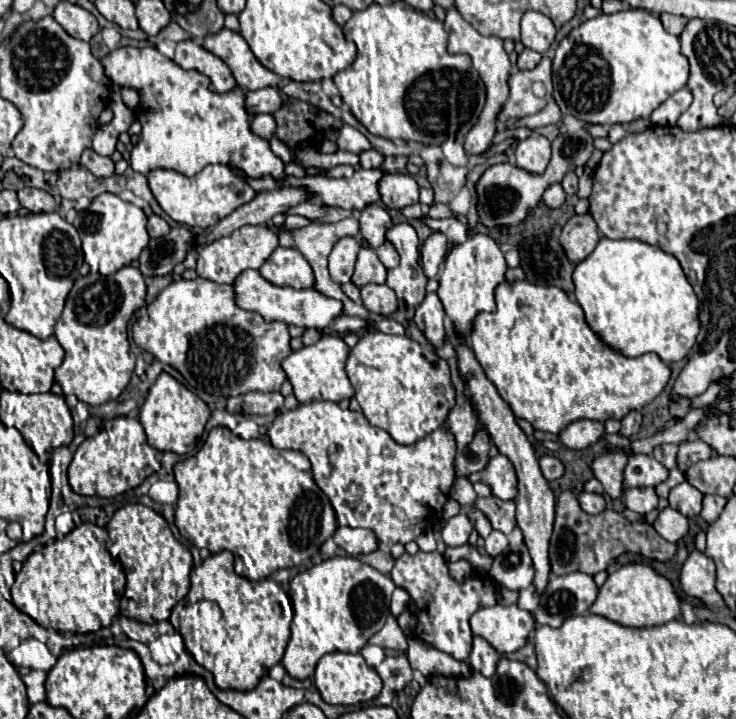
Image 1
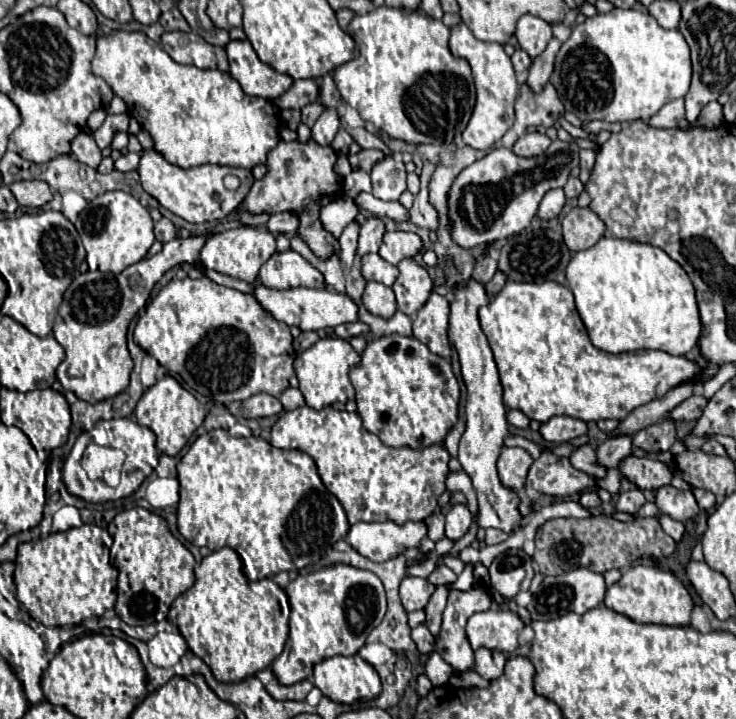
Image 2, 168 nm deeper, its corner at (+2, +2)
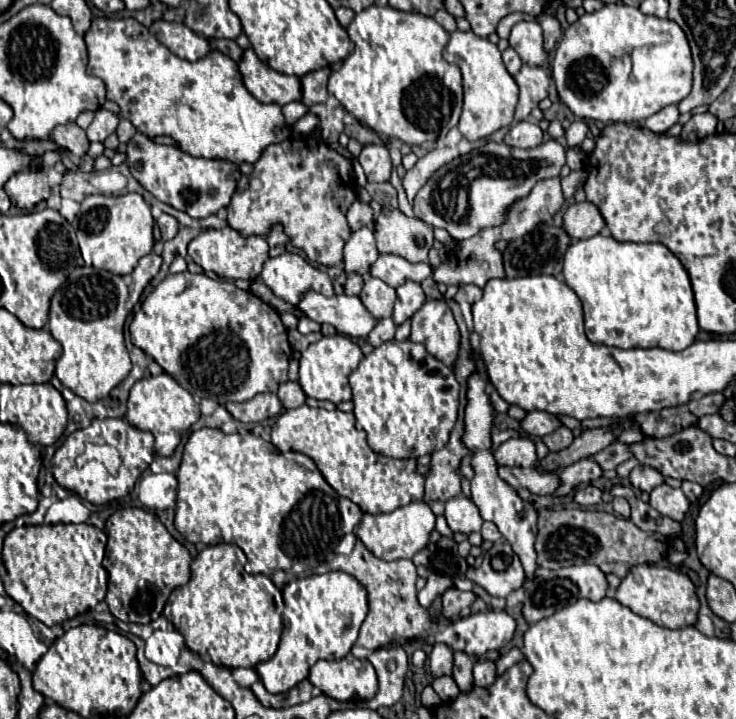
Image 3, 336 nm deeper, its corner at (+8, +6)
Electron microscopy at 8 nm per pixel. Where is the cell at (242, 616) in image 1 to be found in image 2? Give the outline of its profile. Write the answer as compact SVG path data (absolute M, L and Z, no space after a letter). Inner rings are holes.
M231 548L205 556L195 568L195 576L195 584L177 596L168 614L193 654L213 670L219 682L239 682L269 668L283 652L289 634L290 604L285 591L272 578L251 582L243 574L239 554Z

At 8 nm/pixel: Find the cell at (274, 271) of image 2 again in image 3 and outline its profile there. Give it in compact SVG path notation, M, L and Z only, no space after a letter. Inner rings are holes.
M283 252L275 258L269 258L263 264L259 278L277 298L283 298L289 304L299 302L307 290L315 290L327 296L333 294L329 276L293 252Z

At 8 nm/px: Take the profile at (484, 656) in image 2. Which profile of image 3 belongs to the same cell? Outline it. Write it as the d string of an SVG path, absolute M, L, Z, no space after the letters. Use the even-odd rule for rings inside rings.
M475 660L473 676L477 686L489 686L495 680L495 662L493 660Z

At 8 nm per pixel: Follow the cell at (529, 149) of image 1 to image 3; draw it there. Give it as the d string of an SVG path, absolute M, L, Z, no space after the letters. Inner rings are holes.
M531 122L515 124L505 136L505 144L511 148L535 148L541 144L541 140L543 140L543 130Z

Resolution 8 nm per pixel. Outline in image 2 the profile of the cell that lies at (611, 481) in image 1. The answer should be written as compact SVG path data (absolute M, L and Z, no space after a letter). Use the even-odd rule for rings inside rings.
M583 444L579 446L571 456L569 456L571 464L581 470L581 472L587 472L591 476L597 476L597 478L603 478L605 476L605 468L601 468L597 464L597 456L595 456L595 450L591 448L591 444Z

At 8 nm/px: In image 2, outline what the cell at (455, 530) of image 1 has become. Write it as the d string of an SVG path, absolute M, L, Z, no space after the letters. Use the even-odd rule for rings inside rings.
M455 504L447 512L447 524L445 524L445 536L451 540L459 540L471 524L471 512L465 504Z

